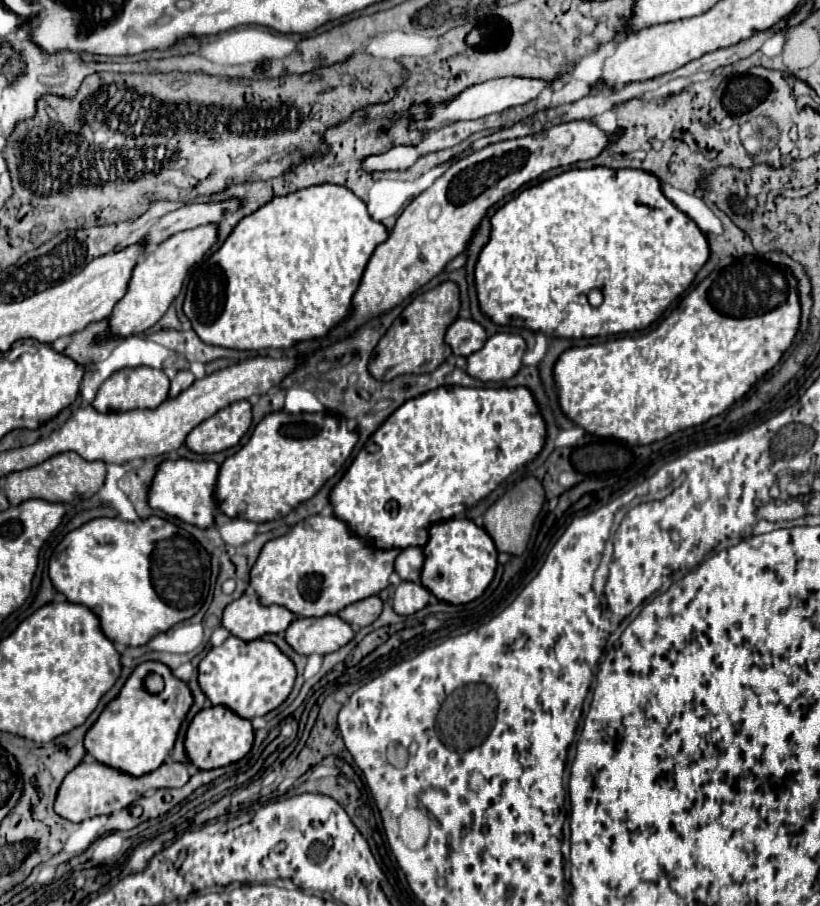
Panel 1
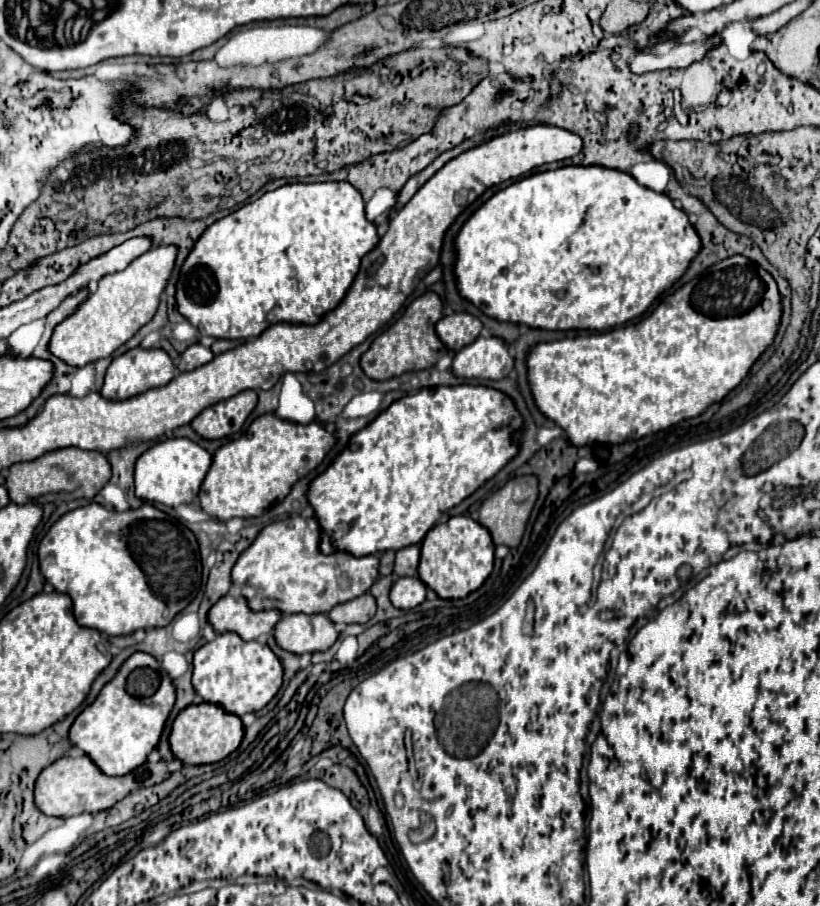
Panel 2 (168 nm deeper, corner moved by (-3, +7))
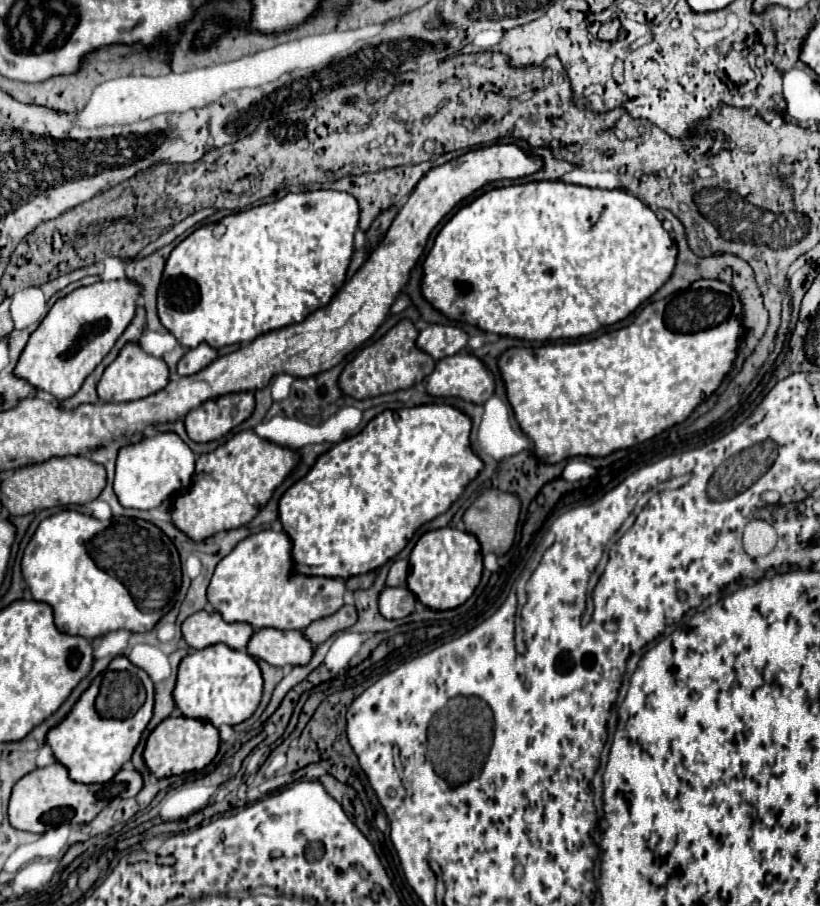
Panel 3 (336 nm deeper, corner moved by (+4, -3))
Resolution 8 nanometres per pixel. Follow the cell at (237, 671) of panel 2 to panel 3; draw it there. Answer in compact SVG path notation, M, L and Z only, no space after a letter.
M213 644L203 650L189 652L177 674L177 686L173 690L175 704L183 716L207 720L213 726L235 726L253 716L263 696L263 676L257 660L245 650L233 650L225 644Z

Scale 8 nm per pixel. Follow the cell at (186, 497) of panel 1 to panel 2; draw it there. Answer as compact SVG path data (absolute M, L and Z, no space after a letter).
M166 438L150 446L134 464L134 494L144 502L160 502L166 506L188 504L198 496L200 484L212 464L212 456L190 438Z

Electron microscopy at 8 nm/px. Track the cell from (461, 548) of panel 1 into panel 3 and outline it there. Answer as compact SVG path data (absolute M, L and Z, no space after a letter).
M439 528L425 532L409 556L407 586L417 600L431 610L451 610L461 606L479 586L483 572L483 556L477 538L457 528Z

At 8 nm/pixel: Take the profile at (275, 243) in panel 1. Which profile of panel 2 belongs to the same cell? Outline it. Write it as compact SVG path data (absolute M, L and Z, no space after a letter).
M350 182L286 184L216 220L196 240L180 268L178 312L208 338L256 338L278 322L314 324L336 308L358 274L362 258L378 244L376 226L366 220L364 200Z

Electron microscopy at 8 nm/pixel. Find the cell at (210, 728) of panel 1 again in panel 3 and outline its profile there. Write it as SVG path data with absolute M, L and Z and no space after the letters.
M165 718L147 738L143 758L149 766L149 770L159 776L175 776L183 772L193 772L193 770L203 770L207 764L211 764L219 752L219 730L207 722L207 720L197 720L197 718Z

